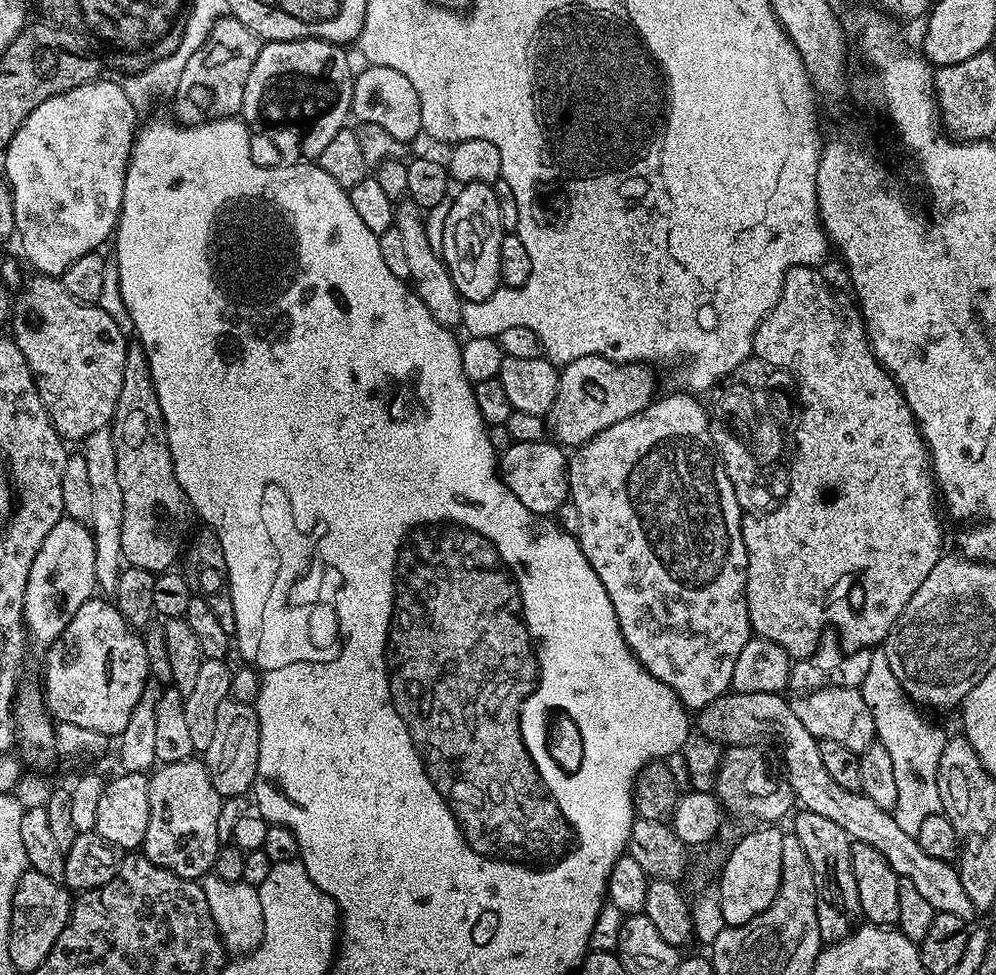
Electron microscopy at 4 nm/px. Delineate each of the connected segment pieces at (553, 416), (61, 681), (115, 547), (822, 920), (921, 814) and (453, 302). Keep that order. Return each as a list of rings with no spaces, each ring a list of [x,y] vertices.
[[[583,356],[559,369],[558,394],[546,417],[551,439],[561,446],[579,446],[602,430],[630,418],[652,403],[656,392],[656,376],[643,362],[615,364],[605,356]]]
[[[99,598],[88,600],[70,618],[70,626],[47,649],[48,657],[44,660],[44,684],[42,699],[56,722],[71,722],[73,726],[83,726],[86,730],[98,730],[109,738],[119,737],[134,714],[134,706],[142,698],[144,689],[150,683],[148,655],[143,635],[126,622],[126,618],[115,606],[115,603]]]
[[[108,428],[90,434],[82,441],[82,451],[86,458],[86,467],[92,487],[94,514],[90,521],[94,538],[94,574],[96,587],[101,593],[115,593],[118,578],[126,561],[122,554],[122,486],[118,483],[118,462],[112,433]]]
[[[807,810],[798,812],[795,813],[796,821],[793,822],[791,831],[802,842],[802,850],[806,850],[806,858],[810,858],[810,870],[814,870],[820,939],[824,942],[835,942],[855,932],[862,920],[858,882],[854,882],[850,858],[854,841],[848,837],[846,830],[842,830],[842,826],[830,822],[830,818],[822,818],[822,814]]]
[[[883,648],[872,652],[870,667],[859,690],[874,716],[877,741],[886,748],[892,759],[898,793],[892,809],[893,816],[906,834],[916,836],[926,818],[943,811],[938,792],[937,770],[947,733],[940,728],[935,729],[922,718],[917,705],[902,690]]]
[[[404,202],[395,209],[394,226],[402,234],[403,251],[406,253],[407,265],[410,266],[408,280],[418,298],[430,310],[430,314],[442,327],[455,329],[463,321],[464,310],[458,290],[454,286],[448,267],[444,265],[444,257],[430,248],[426,238],[425,217],[421,209],[411,202]]]

